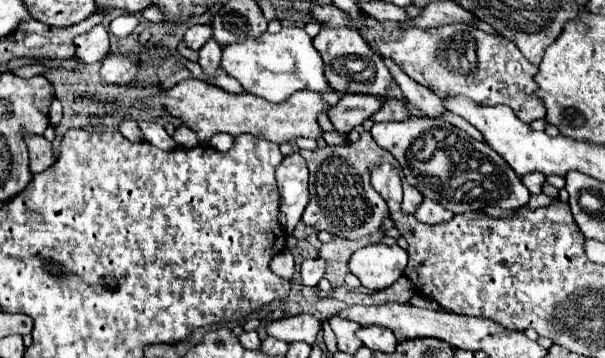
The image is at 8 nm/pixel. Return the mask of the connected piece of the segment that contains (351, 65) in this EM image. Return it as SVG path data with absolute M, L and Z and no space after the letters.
M326 27L320 29L320 33L314 37L314 47L322 55L324 61L324 77L328 85L338 93L362 93L362 95L374 95L382 97L382 101L398 99L404 101L404 95L396 81L392 79L388 67L384 61L366 45L362 35L354 29L334 29Z

